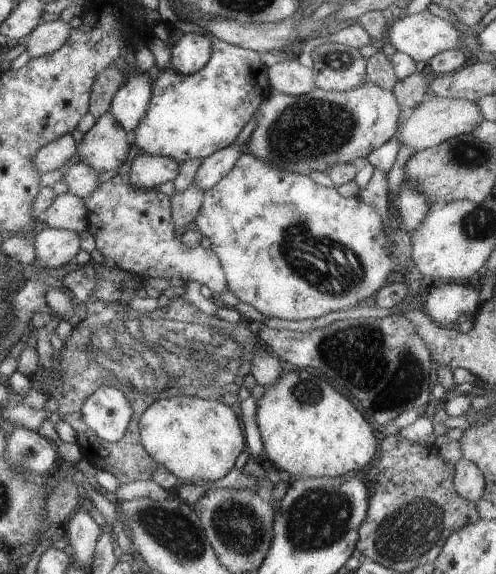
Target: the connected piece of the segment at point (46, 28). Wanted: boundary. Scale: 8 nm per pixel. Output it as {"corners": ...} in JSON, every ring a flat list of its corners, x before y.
{"corners":[[61,19,46,22,34,28,22,42,30,59,47,56,59,50,69,40,71,30,71,26]]}

